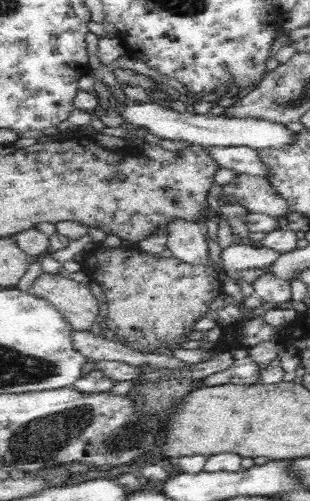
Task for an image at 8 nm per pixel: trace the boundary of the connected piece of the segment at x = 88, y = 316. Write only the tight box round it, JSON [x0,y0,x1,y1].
[28,273,98,332]

